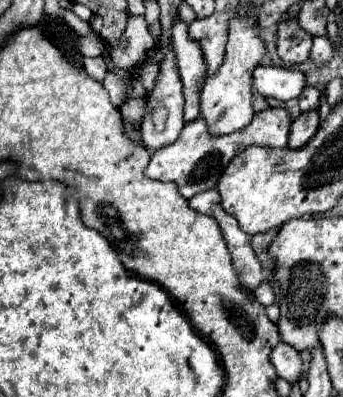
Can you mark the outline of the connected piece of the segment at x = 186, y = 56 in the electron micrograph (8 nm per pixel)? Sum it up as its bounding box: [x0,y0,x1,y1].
[173,17,205,121]

